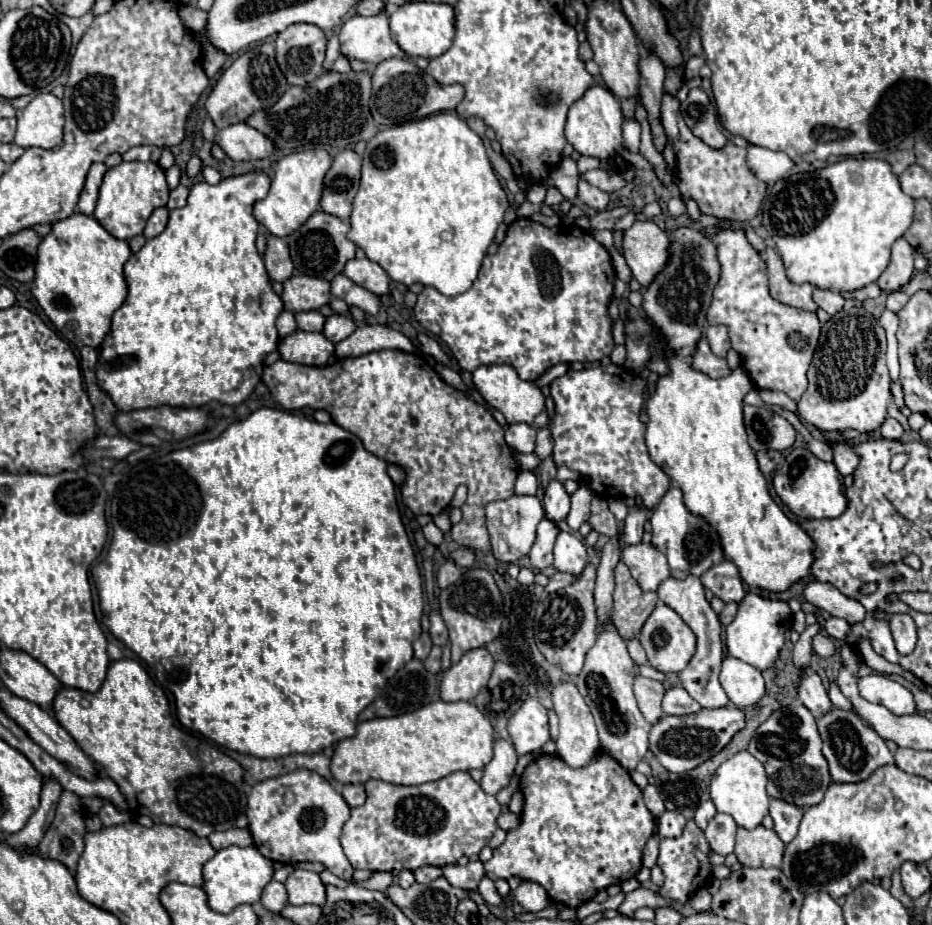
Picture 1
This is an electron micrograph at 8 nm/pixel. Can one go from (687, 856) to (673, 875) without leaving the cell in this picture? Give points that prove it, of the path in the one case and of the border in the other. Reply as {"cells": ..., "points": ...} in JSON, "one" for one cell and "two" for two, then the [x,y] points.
{"cells":"one","points":[[689,866]]}

